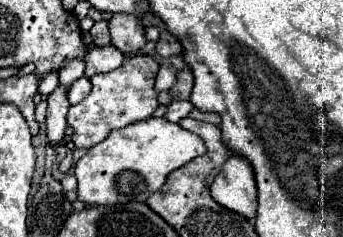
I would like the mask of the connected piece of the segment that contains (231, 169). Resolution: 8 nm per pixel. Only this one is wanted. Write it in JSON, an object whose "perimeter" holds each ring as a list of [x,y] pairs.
{"perimeter":[[[231,154],[211,184],[211,196],[231,212],[253,220],[257,214],[257,184],[249,162]]]}

